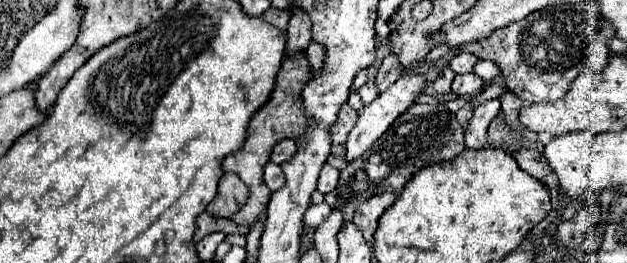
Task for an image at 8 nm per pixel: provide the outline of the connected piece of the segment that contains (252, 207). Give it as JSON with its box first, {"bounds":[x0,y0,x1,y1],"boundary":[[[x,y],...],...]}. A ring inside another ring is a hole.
{"bounds":[222,51,314,225],"boundary":[[[304,51],[286,57],[282,61],[280,73],[276,77],[276,87],[274,87],[274,93],[272,93],[270,101],[252,117],[252,121],[248,125],[248,139],[246,139],[244,147],[238,153],[234,153],[232,157],[226,157],[224,163],[222,163],[224,171],[236,173],[250,187],[248,203],[232,217],[238,225],[254,225],[268,207],[272,191],[266,187],[262,175],[264,175],[264,165],[270,161],[270,153],[272,153],[274,145],[284,141],[284,139],[298,141],[308,131],[310,117],[306,115],[306,111],[302,107],[302,95],[300,93],[302,93],[302,89],[308,85],[308,81],[312,77],[314,77],[314,73],[310,71],[308,57],[306,57]]]}

